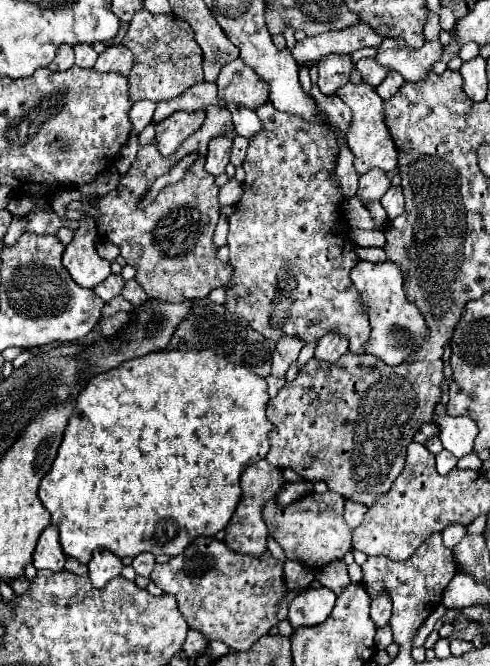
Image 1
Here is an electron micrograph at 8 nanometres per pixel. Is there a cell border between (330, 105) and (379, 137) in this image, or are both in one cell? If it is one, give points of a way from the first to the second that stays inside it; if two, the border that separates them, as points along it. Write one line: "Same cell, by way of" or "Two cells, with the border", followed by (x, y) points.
Two cells, with the border (336, 95), (350, 108), (353, 114), (351, 128), (345, 137)

